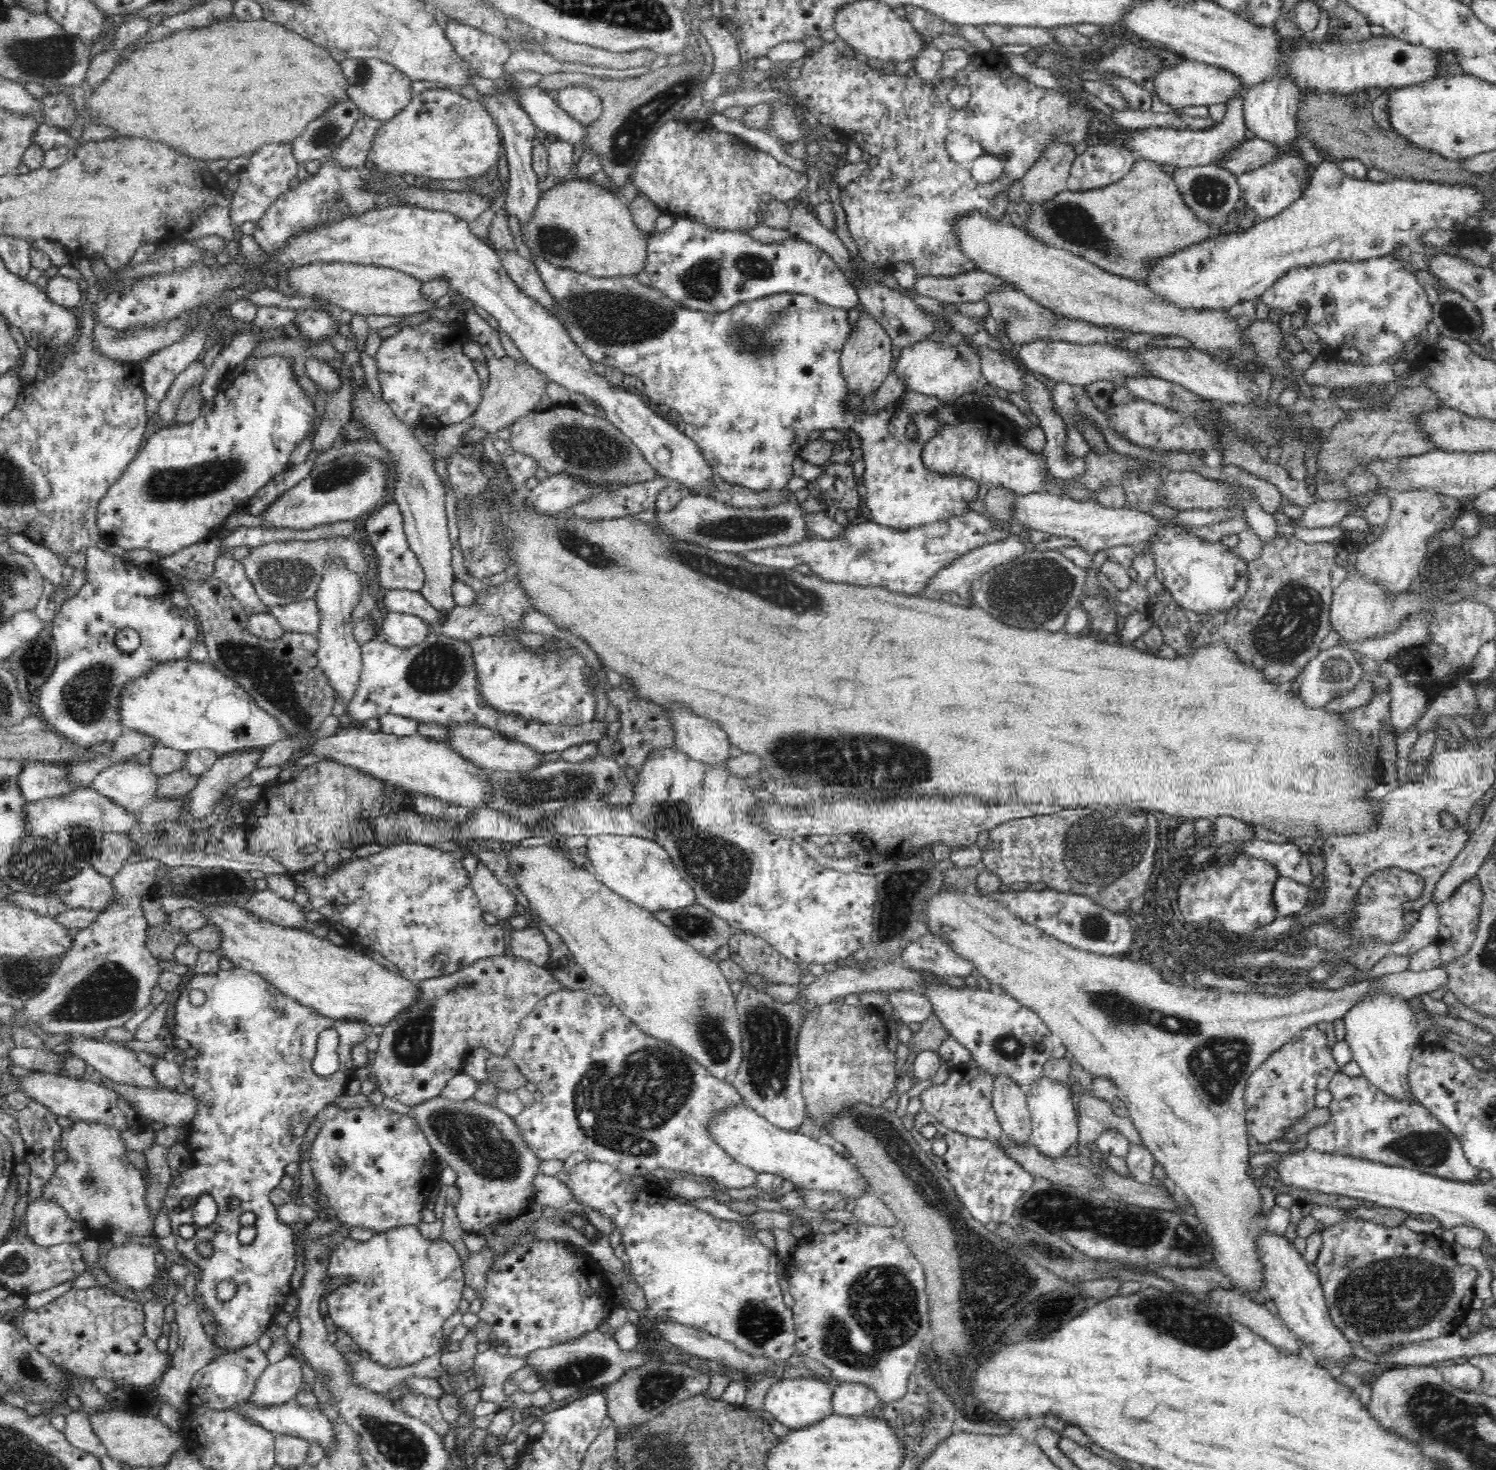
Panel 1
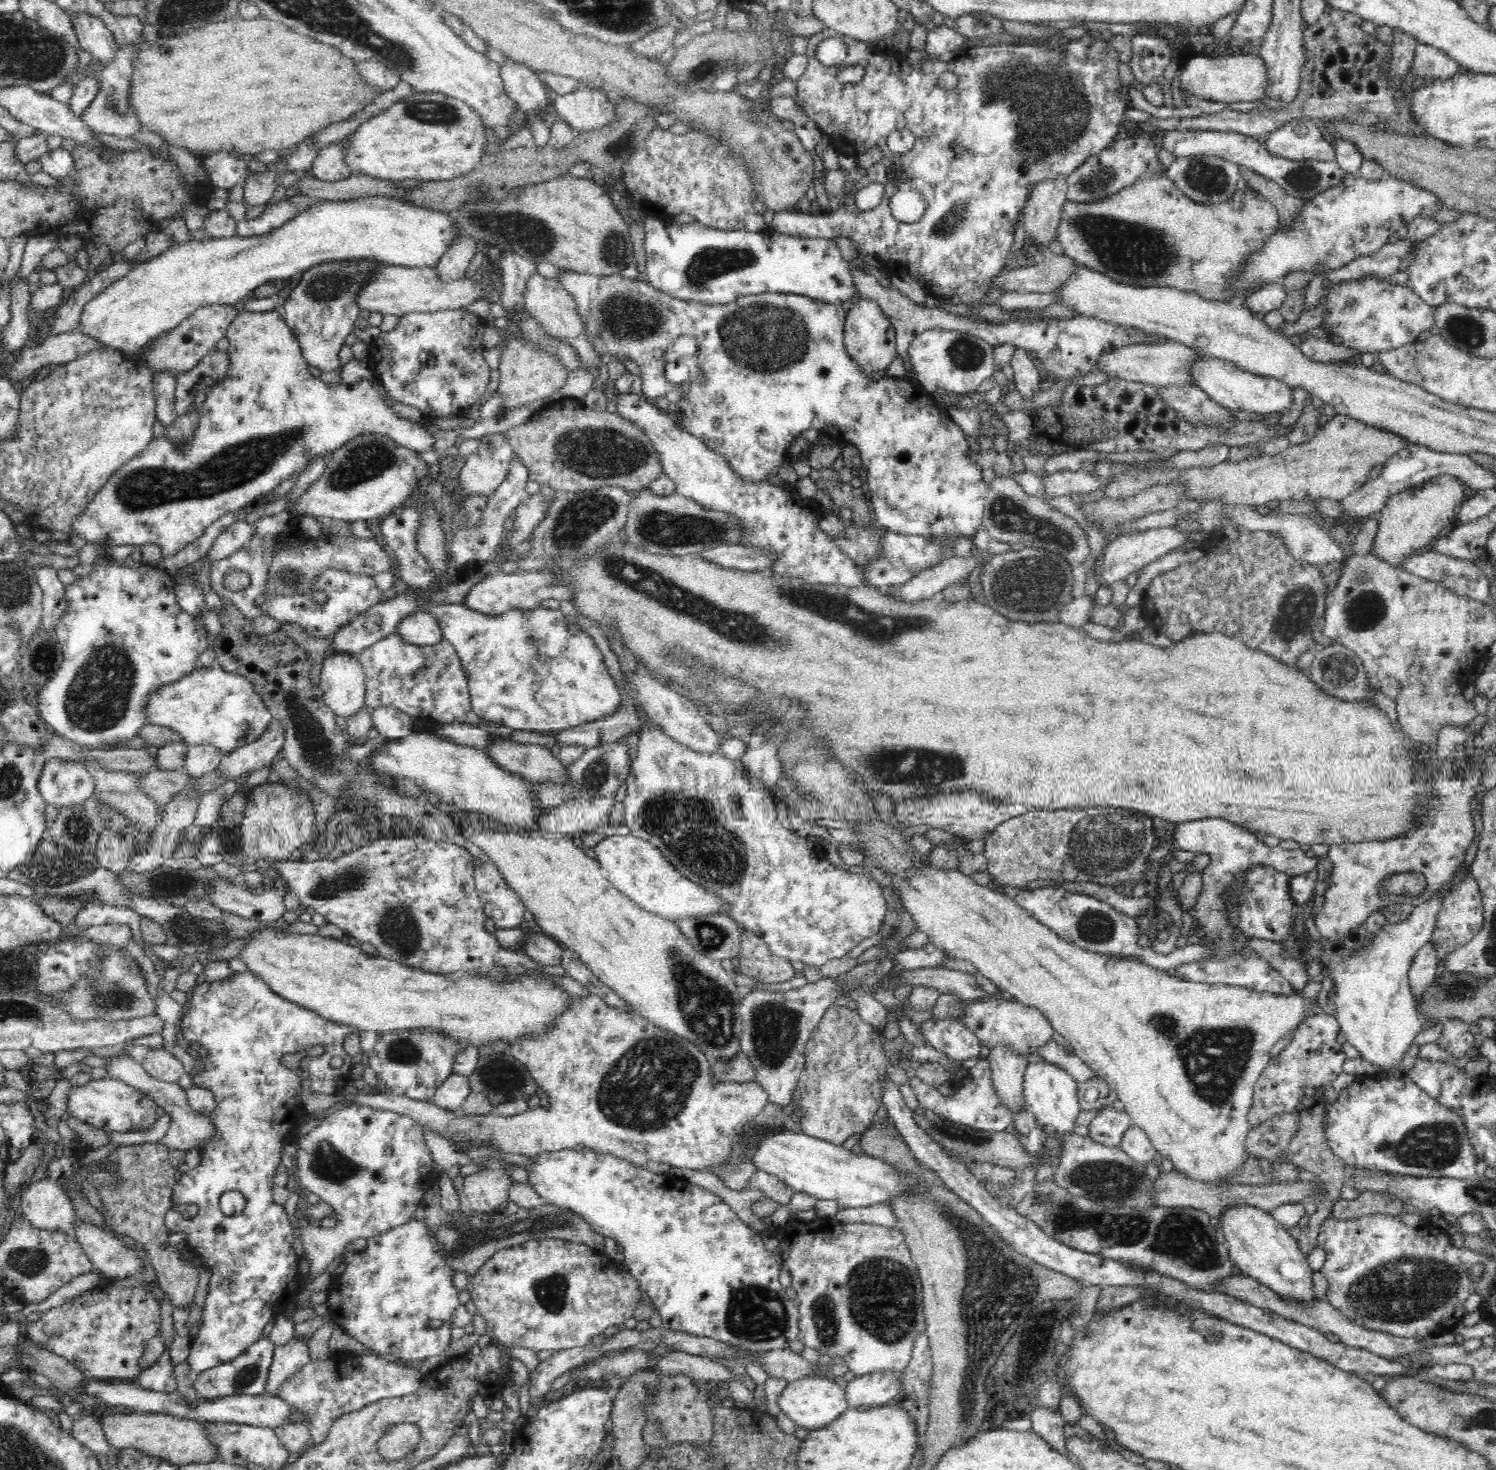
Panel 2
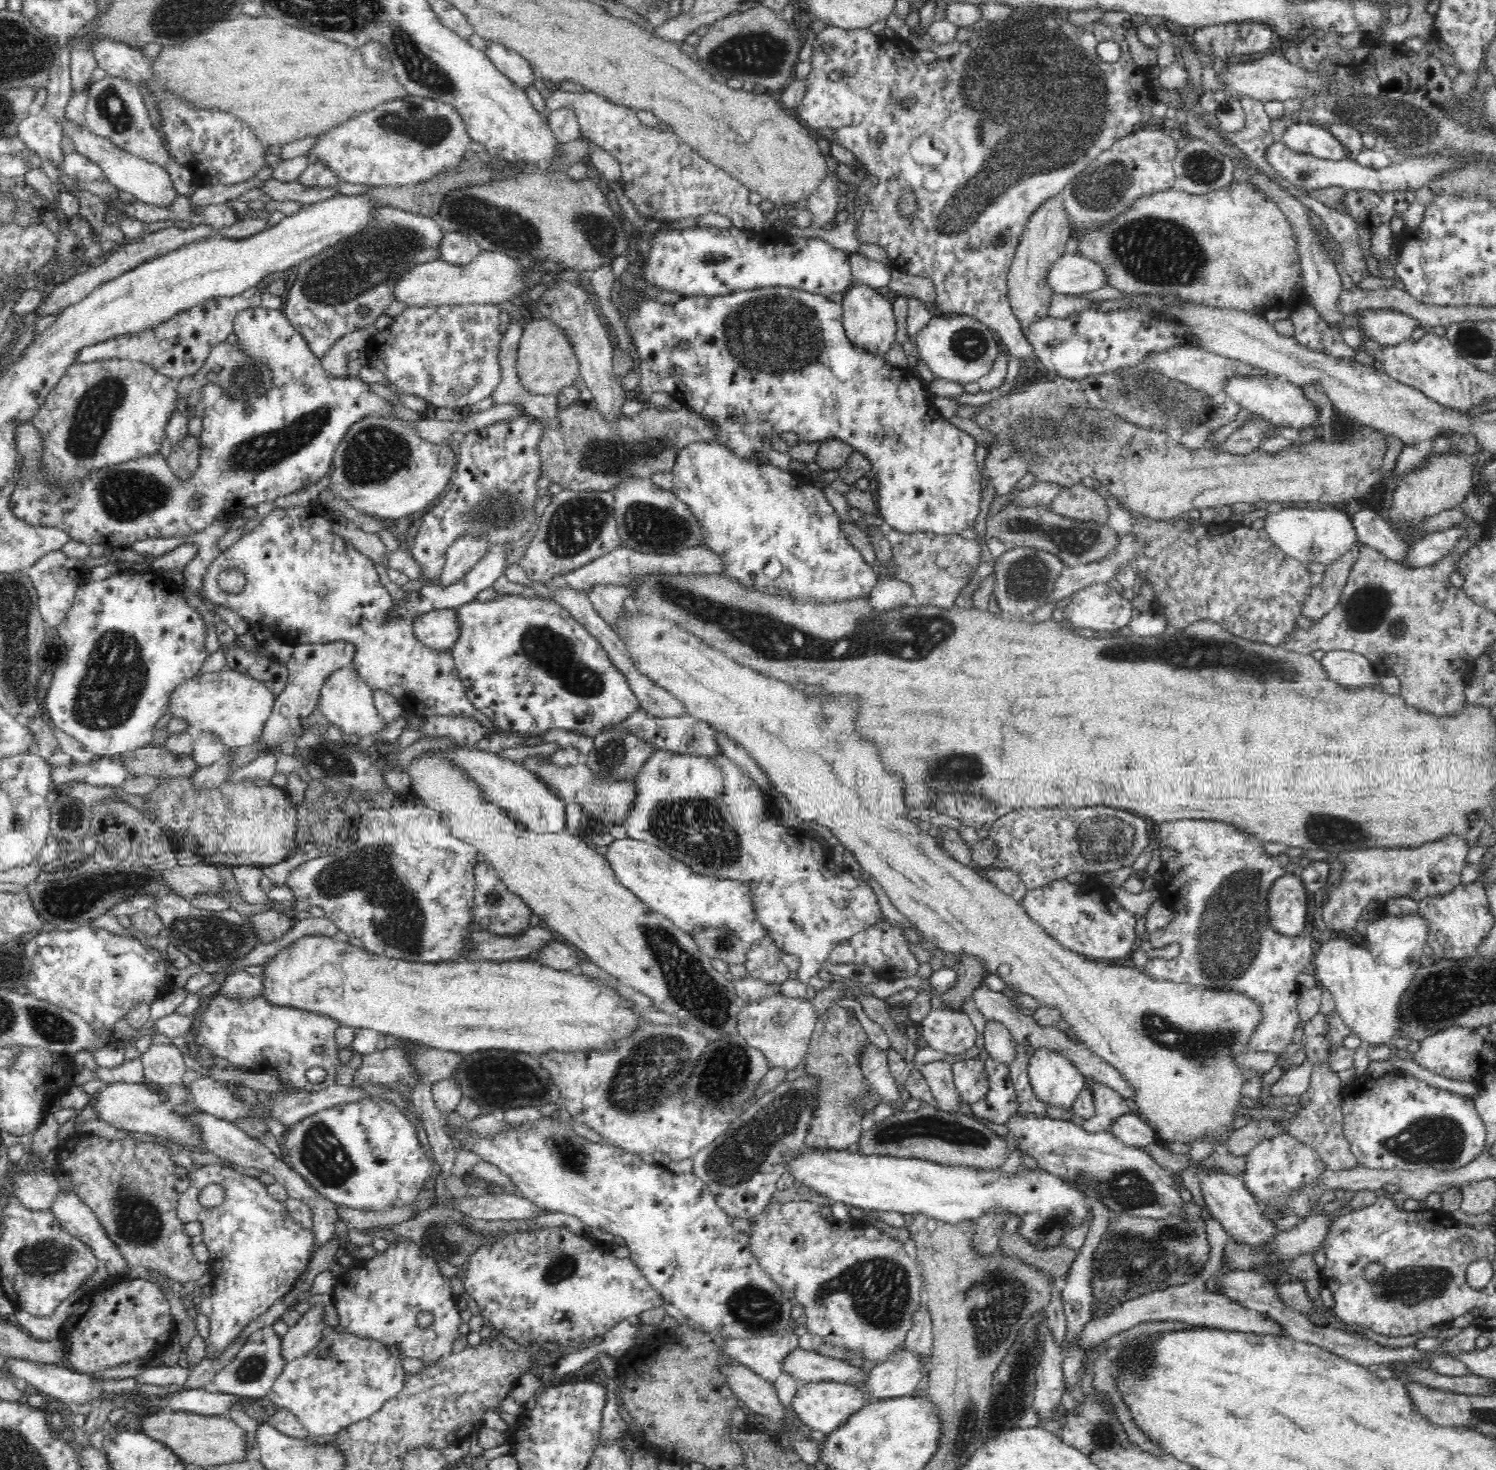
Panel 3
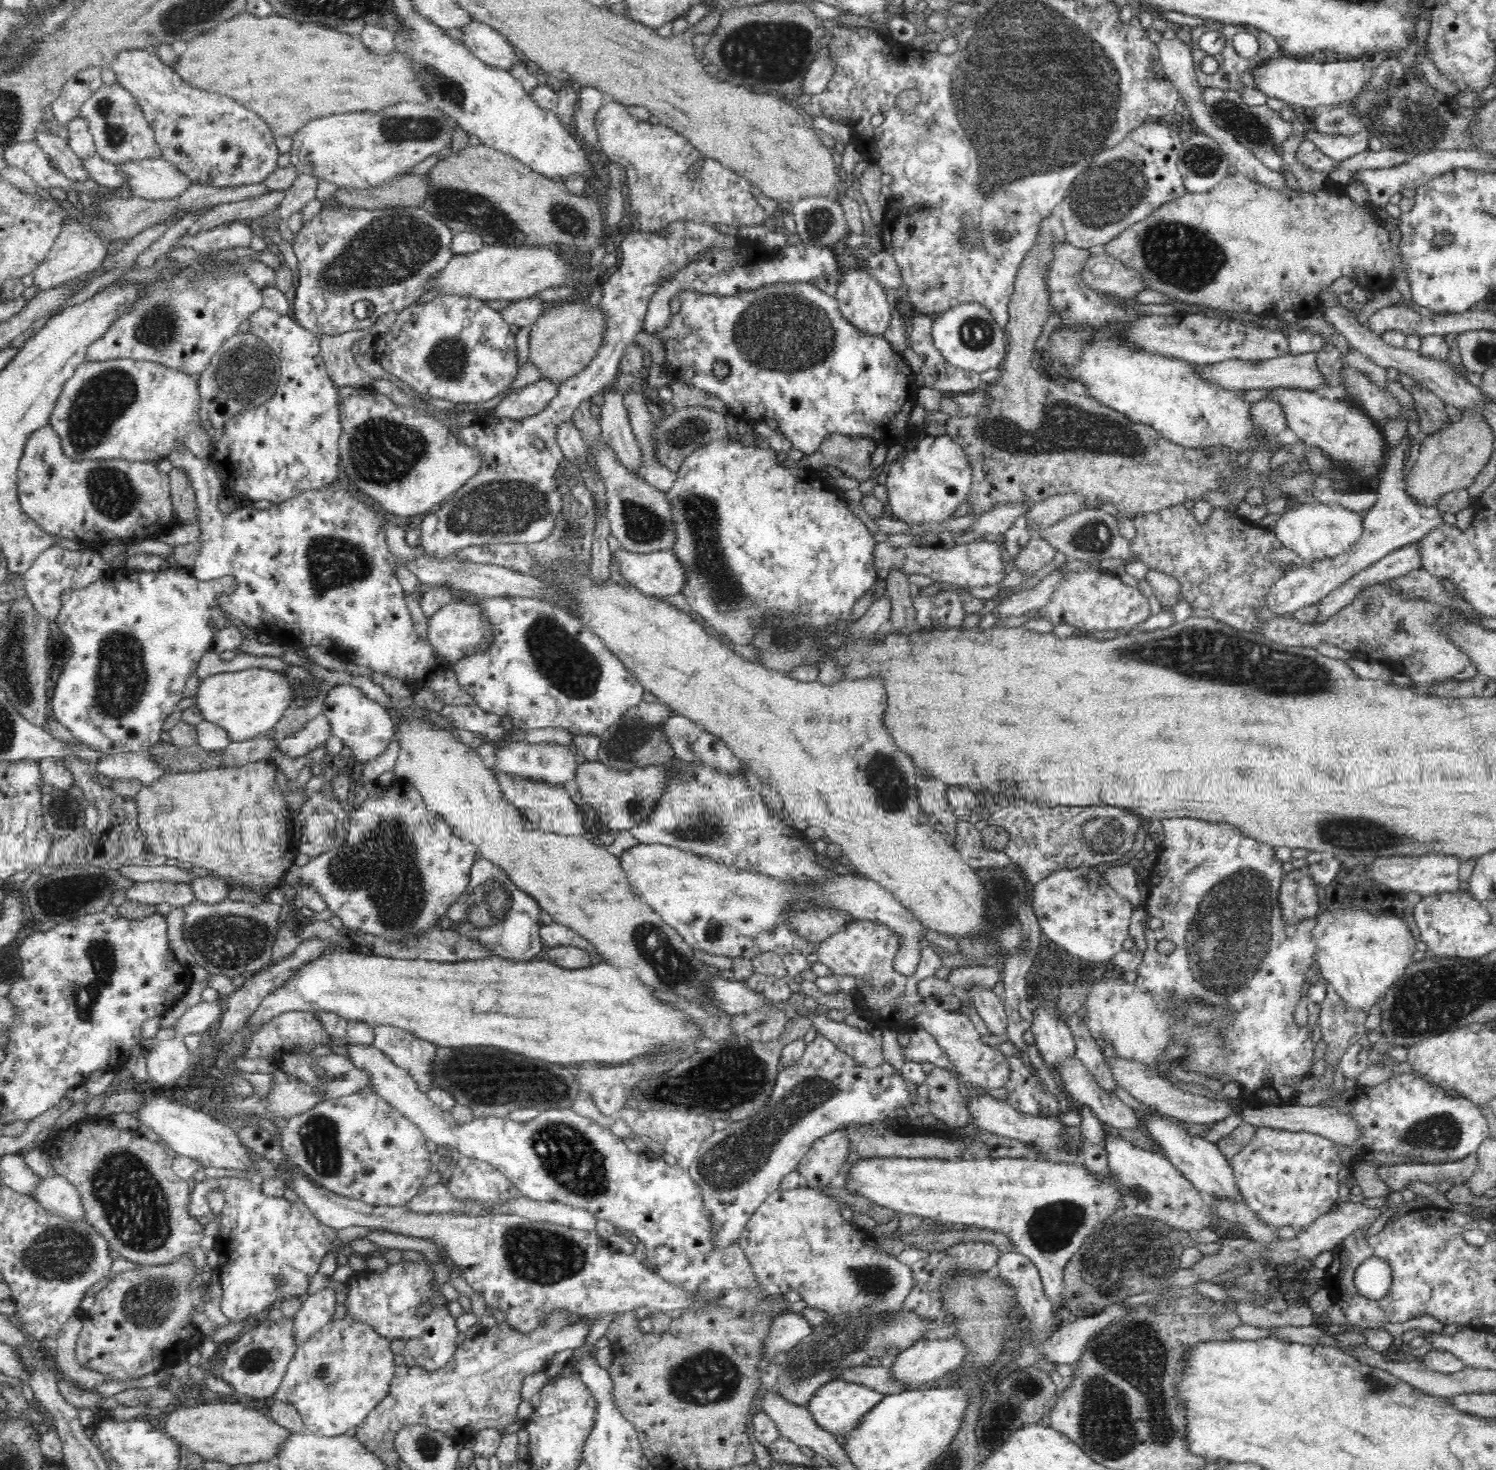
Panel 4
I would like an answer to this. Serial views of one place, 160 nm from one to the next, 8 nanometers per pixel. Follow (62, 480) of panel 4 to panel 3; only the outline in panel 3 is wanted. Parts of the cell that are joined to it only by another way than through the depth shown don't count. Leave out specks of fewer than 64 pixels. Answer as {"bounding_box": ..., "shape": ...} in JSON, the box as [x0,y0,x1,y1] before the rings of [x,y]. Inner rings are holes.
{"bounding_box":[10,305,394,547],"shape":[[[262,305],[242,310],[234,322],[237,342],[250,356],[264,358],[274,372],[272,388],[266,396],[254,398],[252,403],[232,400],[214,383],[204,388],[206,414],[203,430],[198,437],[201,446],[198,472],[192,480],[180,482],[174,476],[167,459],[158,452],[154,456],[137,458],[117,465],[100,467],[90,471],[77,481],[67,485],[50,483],[44,469],[44,439],[39,428],[32,423],[20,426],[16,431],[16,444],[21,454],[19,479],[11,495],[10,506],[16,517],[34,526],[59,528],[76,542],[101,544],[113,547],[129,547],[147,538],[183,537],[200,532],[214,524],[220,511],[240,514],[244,508],[255,507],[262,502],[276,500],[278,496],[290,496],[316,486],[330,474],[337,446],[350,426],[364,415],[382,413],[394,415],[387,400],[378,396],[358,377],[338,378],[322,368],[321,358],[312,351],[308,340],[286,318],[283,309],[274,310]]]}

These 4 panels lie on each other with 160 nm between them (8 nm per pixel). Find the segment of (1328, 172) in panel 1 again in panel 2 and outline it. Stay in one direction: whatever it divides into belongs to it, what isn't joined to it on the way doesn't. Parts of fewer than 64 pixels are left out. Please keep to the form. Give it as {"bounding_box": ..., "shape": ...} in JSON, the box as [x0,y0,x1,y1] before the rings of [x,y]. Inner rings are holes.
{"bounding_box":[1237,174,1443,288],"shape":[[[1351,174],[1351,178],[1338,187],[1322,192],[1304,204],[1289,229],[1278,230],[1270,236],[1266,246],[1254,252],[1246,264],[1246,272],[1242,272],[1243,278],[1237,286],[1250,288],[1260,282],[1280,281],[1288,271],[1310,271],[1320,263],[1331,269],[1340,268],[1358,256],[1376,252],[1399,227],[1408,227],[1417,216],[1434,219],[1433,214],[1443,209],[1438,197],[1428,190],[1395,177],[1367,180],[1359,174]]]}

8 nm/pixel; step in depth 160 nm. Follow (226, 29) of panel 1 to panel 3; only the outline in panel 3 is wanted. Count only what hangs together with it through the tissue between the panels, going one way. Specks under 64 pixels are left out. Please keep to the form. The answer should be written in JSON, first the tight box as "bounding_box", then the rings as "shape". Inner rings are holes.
{"bounding_box":[152,16,408,149],"shape":[[[240,16],[236,20],[230,20],[230,22],[220,22],[216,26],[212,26],[208,32],[192,38],[190,42],[182,44],[182,46],[166,46],[160,54],[158,60],[152,60],[152,67],[154,67],[154,73],[158,77],[158,83],[160,85],[168,85],[172,91],[180,93],[182,97],[196,103],[196,107],[218,107],[218,109],[224,109],[224,111],[232,111],[234,115],[238,115],[242,121],[248,123],[248,125],[256,129],[259,140],[264,143],[264,147],[267,149],[272,146],[283,147],[286,143],[292,143],[295,141],[303,140],[307,137],[316,137],[326,129],[332,128],[332,126],[338,123],[344,122],[347,118],[360,114],[365,110],[372,110],[376,108],[382,102],[390,102],[394,99],[406,98],[408,96],[408,89],[400,82],[400,79],[396,77],[396,73],[392,72],[393,69],[380,69],[368,68],[360,56],[360,52],[348,44],[342,44],[342,42],[336,42],[336,40],[330,40],[322,34],[312,34],[312,32],[306,32],[306,30],[300,30],[300,28],[294,28],[294,26],[288,26],[286,22],[282,20],[276,20],[276,18],[250,18],[250,16]]]}

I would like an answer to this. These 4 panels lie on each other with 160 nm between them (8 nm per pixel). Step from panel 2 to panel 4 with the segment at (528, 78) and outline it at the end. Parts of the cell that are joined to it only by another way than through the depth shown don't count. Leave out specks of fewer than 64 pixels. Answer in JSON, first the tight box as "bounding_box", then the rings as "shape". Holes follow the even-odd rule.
{"bounding_box":[461,19,524,70],"shape":[[[472,19],[468,24],[465,24],[465,27],[461,28],[461,43],[476,58],[479,58],[484,64],[491,67],[509,70],[514,63],[524,61],[524,58],[519,55],[514,46],[508,42],[507,38],[500,34],[500,31],[482,21]]]}

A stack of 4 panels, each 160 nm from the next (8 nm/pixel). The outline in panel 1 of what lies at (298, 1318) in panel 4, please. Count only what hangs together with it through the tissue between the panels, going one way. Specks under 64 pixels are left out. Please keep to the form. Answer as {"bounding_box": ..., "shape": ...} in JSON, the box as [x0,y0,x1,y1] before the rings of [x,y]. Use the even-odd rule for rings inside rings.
{"bounding_box":[248,1353,302,1406],"shape":[[[294,1353],[277,1363],[269,1363],[248,1403],[270,1406],[289,1401],[302,1386],[302,1377],[302,1362]]]}

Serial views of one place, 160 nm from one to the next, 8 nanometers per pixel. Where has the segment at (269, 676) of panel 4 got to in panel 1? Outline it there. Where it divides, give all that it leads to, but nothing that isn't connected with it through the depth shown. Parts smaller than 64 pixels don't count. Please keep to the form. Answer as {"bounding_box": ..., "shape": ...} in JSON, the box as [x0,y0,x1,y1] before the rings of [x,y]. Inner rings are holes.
{"bounding_box":[120,659,288,758],"shape":[[[188,659],[165,663],[157,667],[154,673],[138,679],[123,693],[123,708],[120,710],[122,721],[125,728],[156,737],[157,744],[184,752],[199,748],[212,749],[220,758],[232,751],[254,747],[266,748],[275,742],[288,739],[271,714],[258,707],[240,684],[236,684],[228,675],[220,673],[208,660],[196,662]]]}

